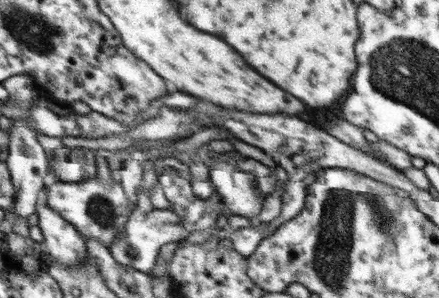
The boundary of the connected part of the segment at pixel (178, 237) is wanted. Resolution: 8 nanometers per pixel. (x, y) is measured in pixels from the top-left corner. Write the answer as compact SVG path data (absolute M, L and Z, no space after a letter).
M141 187L139 192L141 200L133 211L132 219L126 226L125 233L117 237L111 250L114 257L124 266L130 266L140 271L151 273L156 267L160 251L168 243L182 243L190 235L183 224L183 217L174 210L157 209L152 203L152 199L146 196L145 189Z

